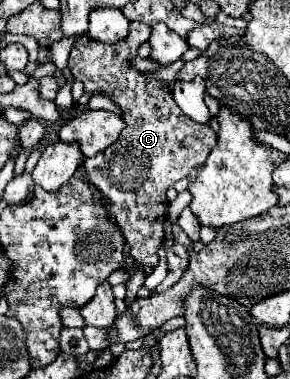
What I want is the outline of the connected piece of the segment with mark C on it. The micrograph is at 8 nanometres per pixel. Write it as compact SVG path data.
M132 21L128 37L118 43L102 43L80 35L70 51L68 67L84 83L84 93L106 95L122 111L126 127L118 141L94 159L86 159L84 169L96 189L108 197L112 215L124 231L130 255L142 265L156 267L158 249L164 241L164 221L168 217L166 191L208 159L208 153L216 147L216 133L208 125L192 121L176 107L166 81L130 65L130 59L138 55L138 47L150 39L150 31L150 25Z

